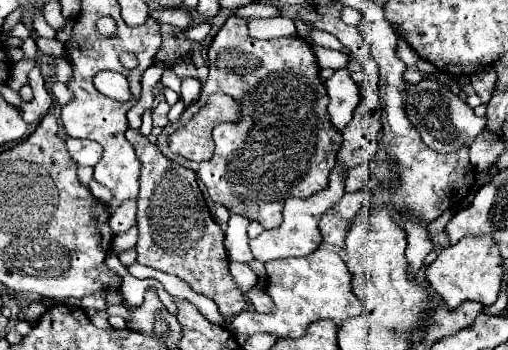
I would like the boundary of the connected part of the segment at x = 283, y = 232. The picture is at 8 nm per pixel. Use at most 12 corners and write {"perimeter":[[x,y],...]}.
{"perimeter":[[336,166],[314,198],[288,198],[278,228],[250,240],[256,260],[308,256],[324,210],[344,194]]}

